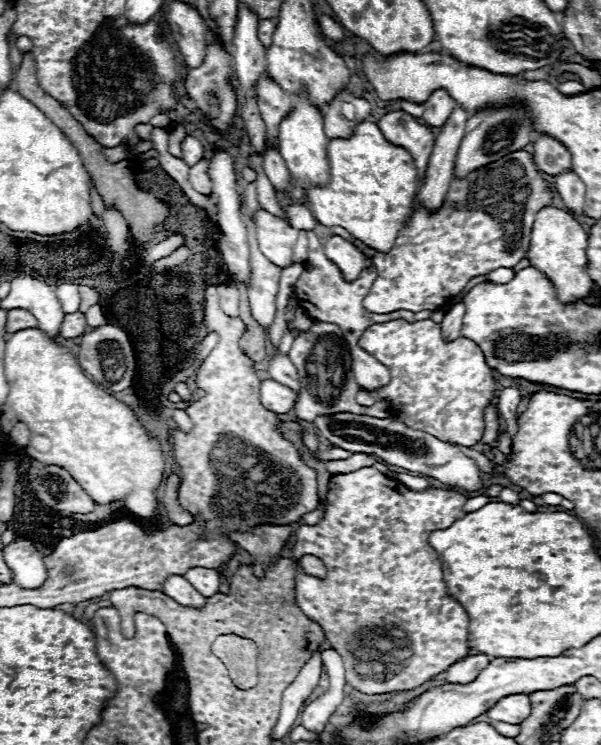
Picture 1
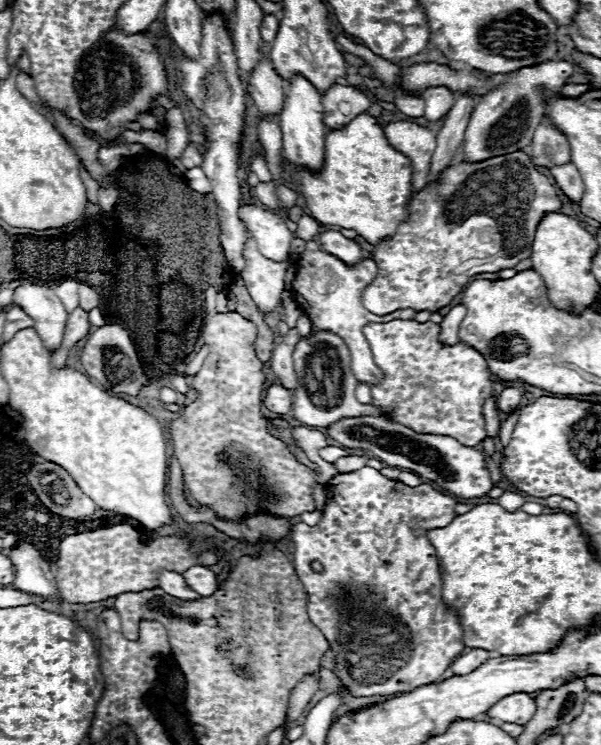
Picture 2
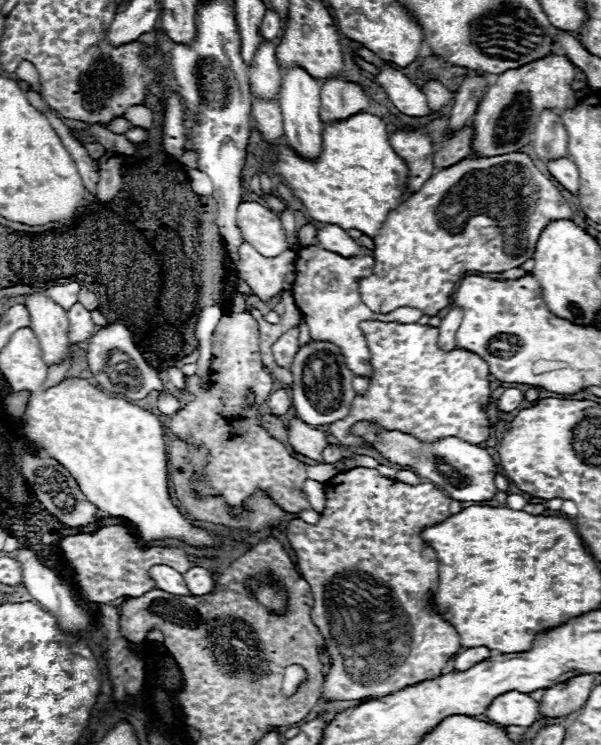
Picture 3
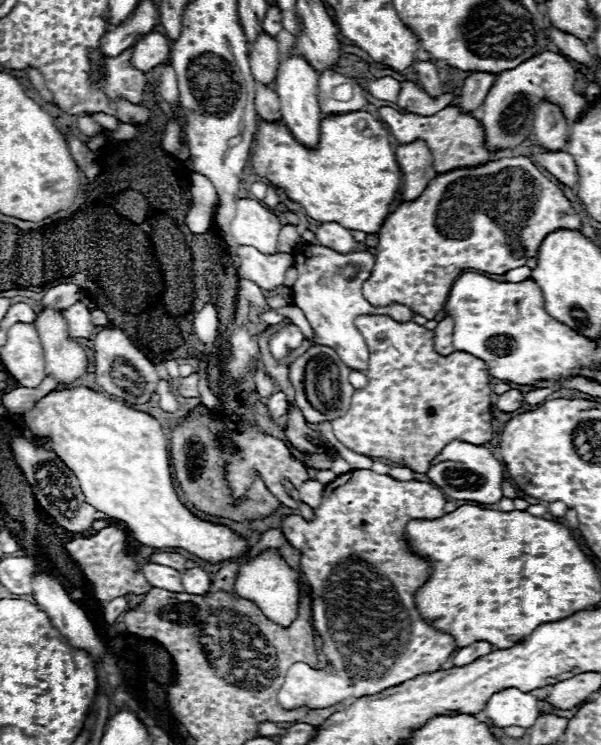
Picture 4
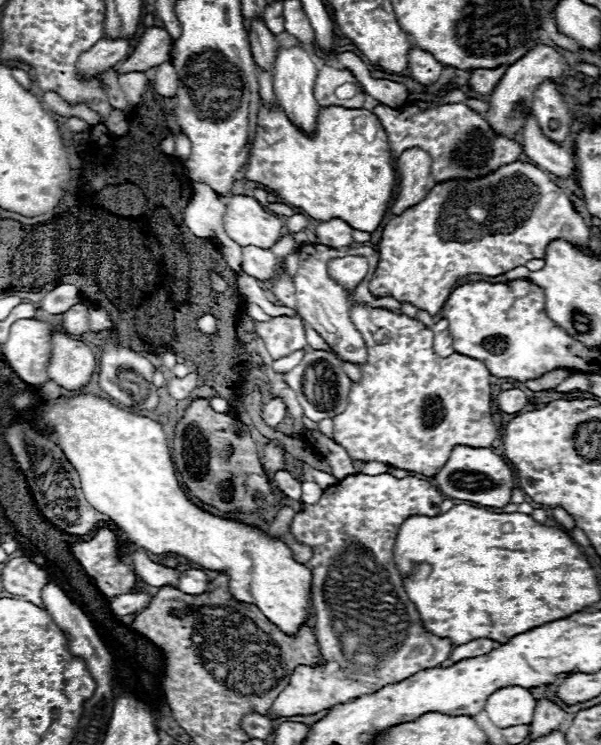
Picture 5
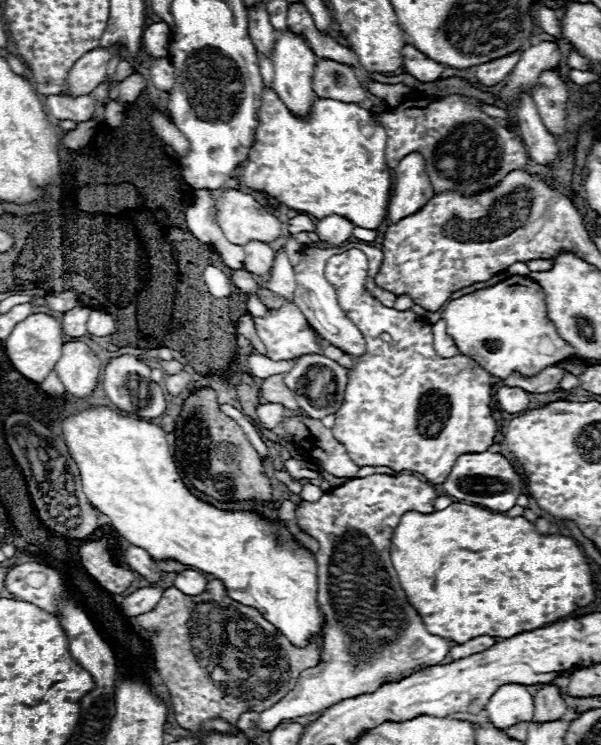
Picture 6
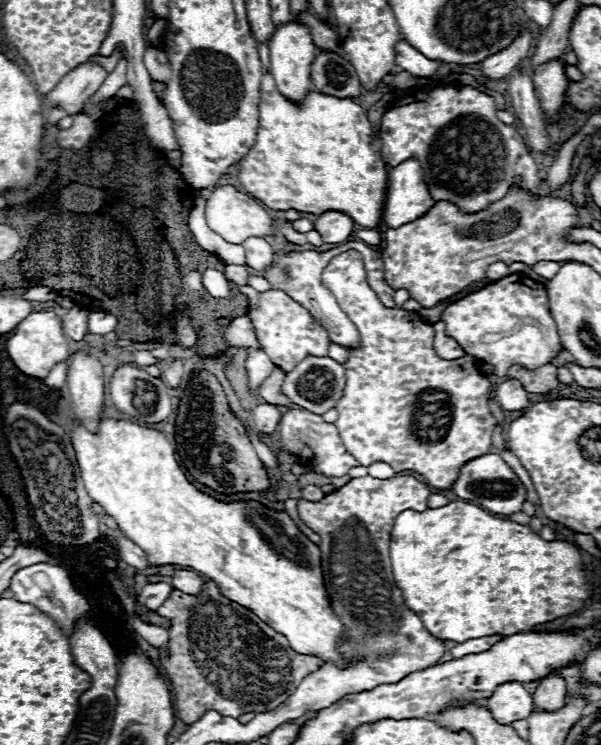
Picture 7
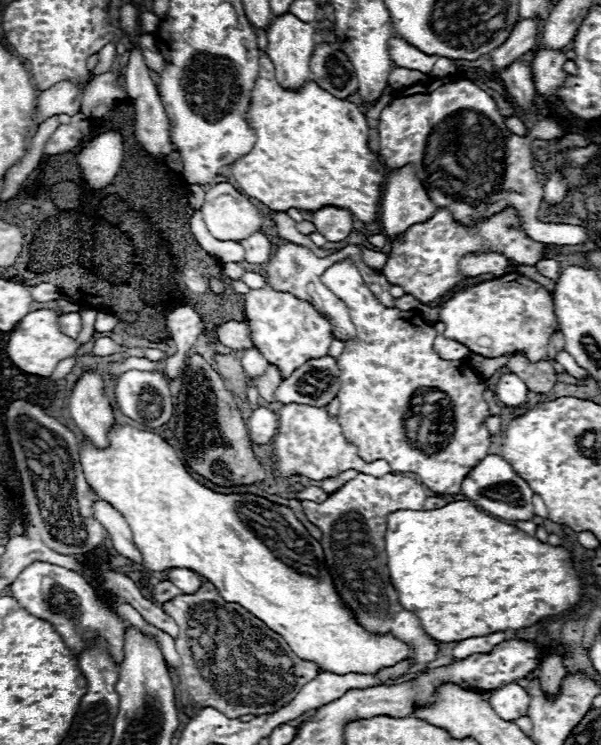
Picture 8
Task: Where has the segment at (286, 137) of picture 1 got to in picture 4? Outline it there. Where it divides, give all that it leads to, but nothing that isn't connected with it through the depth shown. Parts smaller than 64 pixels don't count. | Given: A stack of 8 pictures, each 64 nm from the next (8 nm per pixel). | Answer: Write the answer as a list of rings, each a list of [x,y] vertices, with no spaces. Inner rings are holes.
[[[288,54],[280,60],[274,90],[280,96],[280,112],[286,126],[292,130],[296,140],[314,148],[320,138],[320,120],[324,118],[318,106],[318,72],[302,56]]]

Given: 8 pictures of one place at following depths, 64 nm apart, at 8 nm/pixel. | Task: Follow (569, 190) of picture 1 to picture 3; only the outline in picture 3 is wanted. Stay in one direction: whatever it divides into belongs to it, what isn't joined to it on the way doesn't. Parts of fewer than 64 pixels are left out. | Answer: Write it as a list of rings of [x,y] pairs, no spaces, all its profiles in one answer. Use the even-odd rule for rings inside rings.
[[[568,156],[556,158],[556,160],[548,160],[548,162],[546,162],[546,168],[550,170],[550,174],[552,174],[566,190],[570,190],[572,194],[578,192],[578,188],[580,188],[578,168],[576,168],[576,164],[574,164]]]

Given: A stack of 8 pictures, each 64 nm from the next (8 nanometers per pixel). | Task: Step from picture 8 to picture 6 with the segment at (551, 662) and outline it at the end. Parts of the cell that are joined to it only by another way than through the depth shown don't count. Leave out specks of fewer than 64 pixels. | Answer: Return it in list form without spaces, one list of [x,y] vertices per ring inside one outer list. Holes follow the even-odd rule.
[[[544,684],[536,694],[536,708],[534,708],[534,720],[546,722],[546,720],[558,720],[568,710],[562,690],[556,684]]]

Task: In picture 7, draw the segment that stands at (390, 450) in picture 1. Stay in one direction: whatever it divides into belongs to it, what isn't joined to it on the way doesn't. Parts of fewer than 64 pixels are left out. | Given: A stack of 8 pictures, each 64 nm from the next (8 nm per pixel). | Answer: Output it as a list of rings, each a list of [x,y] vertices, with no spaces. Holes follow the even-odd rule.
[[[484,454],[480,458],[470,460],[462,466],[460,478],[452,486],[452,492],[462,500],[472,500],[476,506],[484,506],[492,514],[510,516],[524,508],[526,500],[526,486],[520,482],[520,478],[514,474],[514,470],[498,456],[498,454]]]

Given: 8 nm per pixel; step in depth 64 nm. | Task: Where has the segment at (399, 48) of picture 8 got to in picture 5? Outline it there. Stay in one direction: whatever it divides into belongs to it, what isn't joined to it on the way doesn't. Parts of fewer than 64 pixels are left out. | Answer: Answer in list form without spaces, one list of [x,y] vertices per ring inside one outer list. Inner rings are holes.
[[[412,48],[408,52],[408,56],[410,56],[408,58],[408,70],[416,82],[420,82],[424,86],[432,86],[440,78],[440,72],[444,66],[432,54]]]

